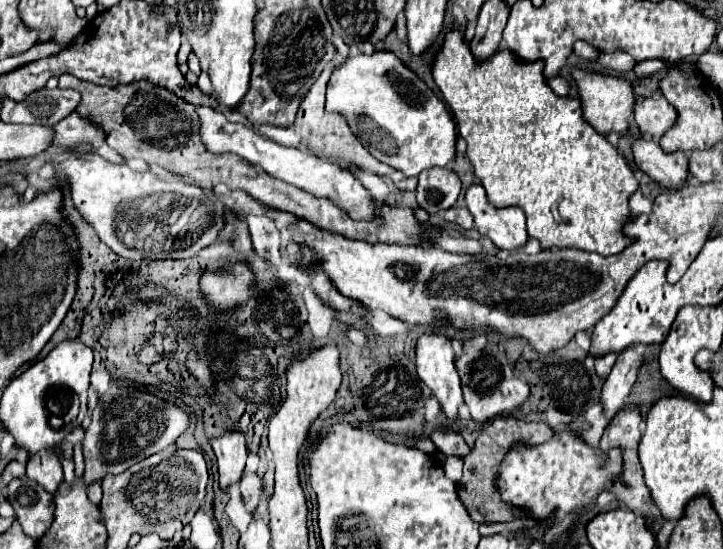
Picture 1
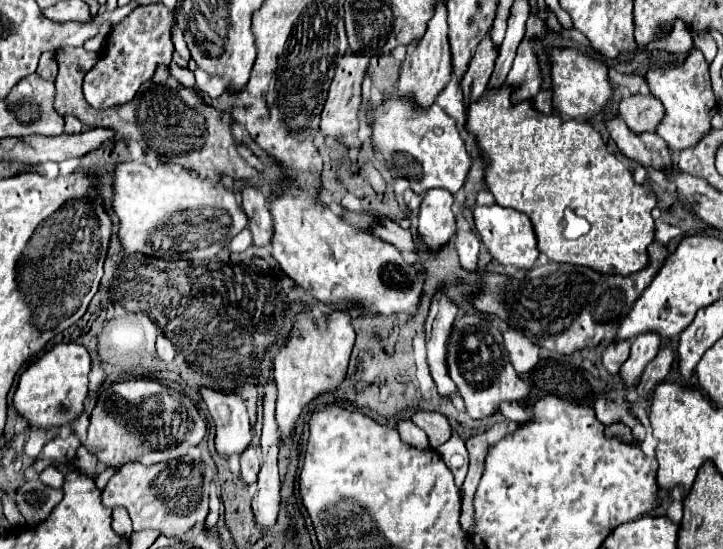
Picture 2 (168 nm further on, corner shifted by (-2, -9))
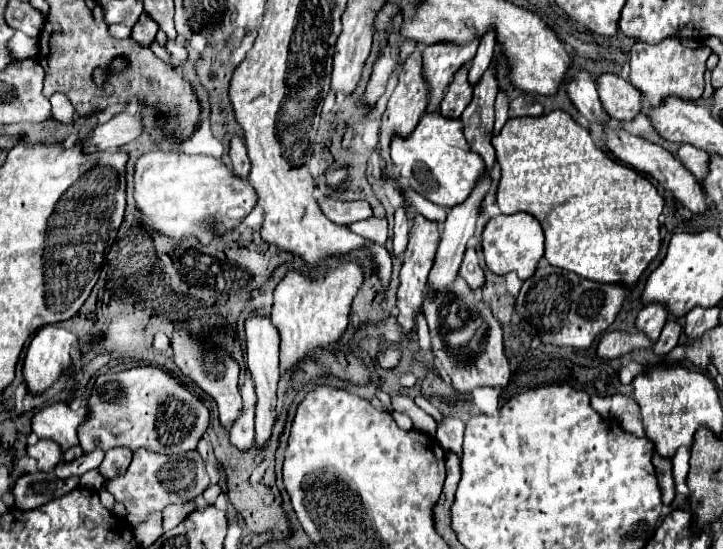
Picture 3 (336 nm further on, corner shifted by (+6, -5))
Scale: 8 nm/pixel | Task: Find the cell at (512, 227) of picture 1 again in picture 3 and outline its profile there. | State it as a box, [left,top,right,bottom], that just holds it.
[483,214,543,280]

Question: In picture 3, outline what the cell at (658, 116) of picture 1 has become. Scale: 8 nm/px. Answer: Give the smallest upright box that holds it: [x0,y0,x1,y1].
[597,74,641,120]

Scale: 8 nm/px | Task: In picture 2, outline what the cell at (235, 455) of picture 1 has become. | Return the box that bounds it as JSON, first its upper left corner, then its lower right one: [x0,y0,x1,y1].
[201,388,251,458]

